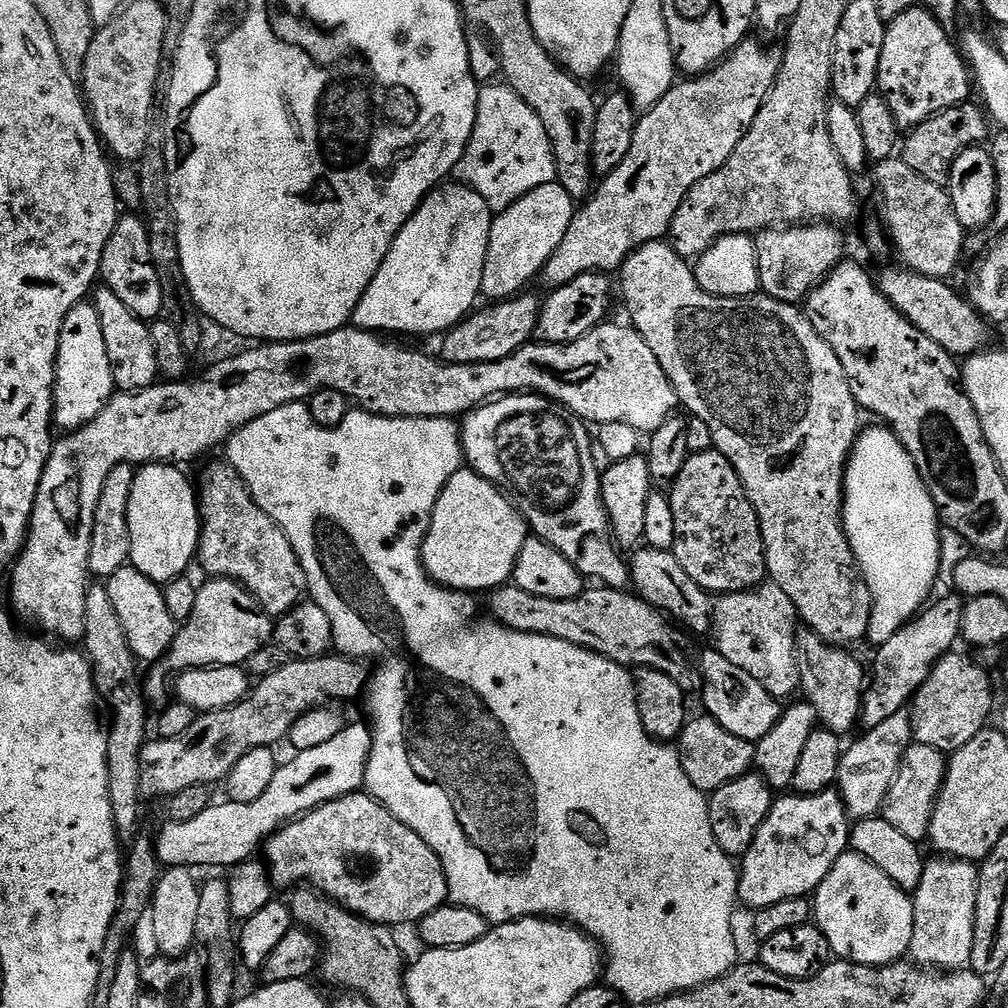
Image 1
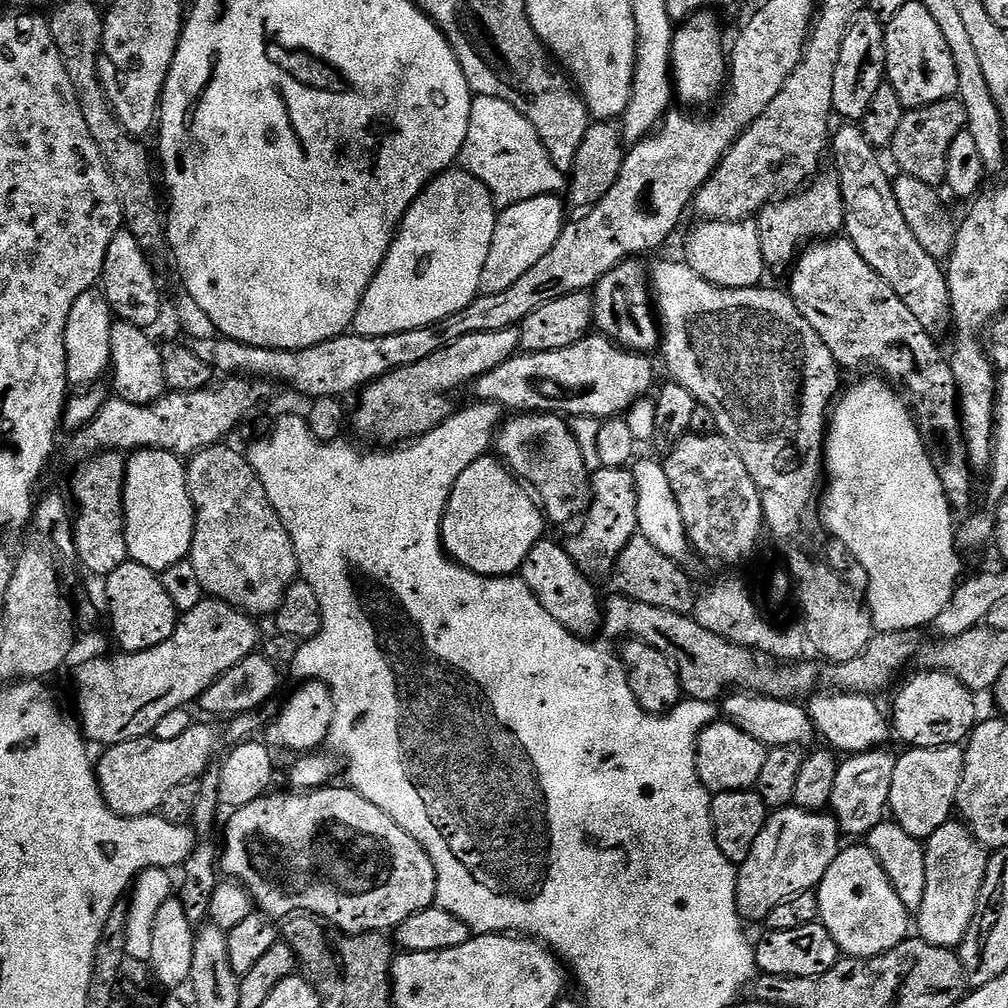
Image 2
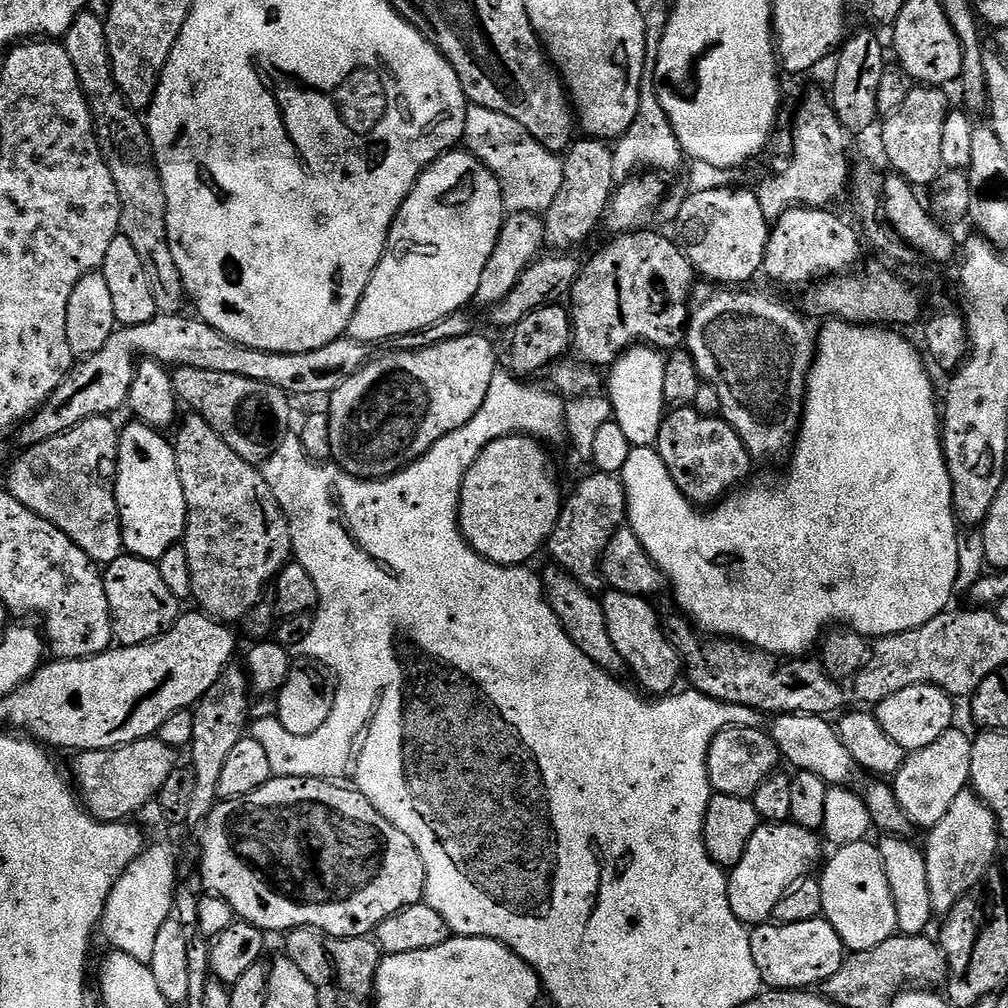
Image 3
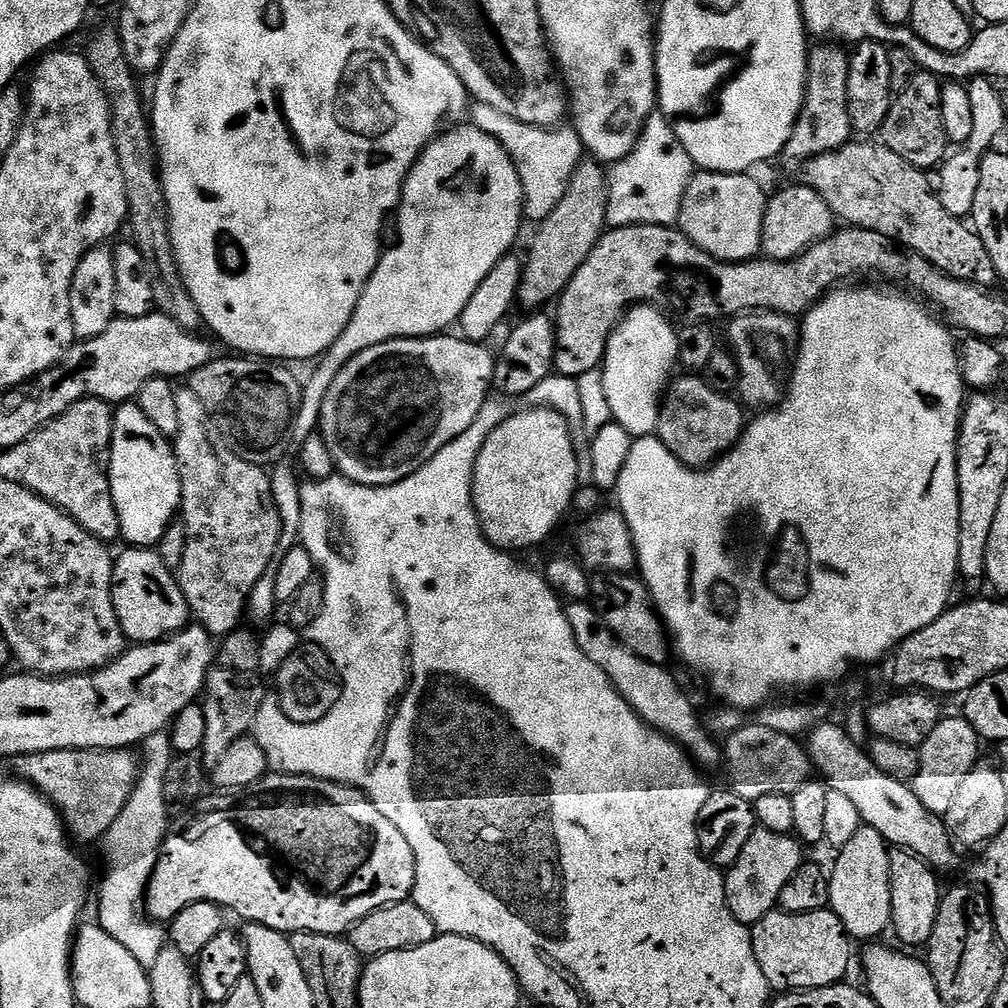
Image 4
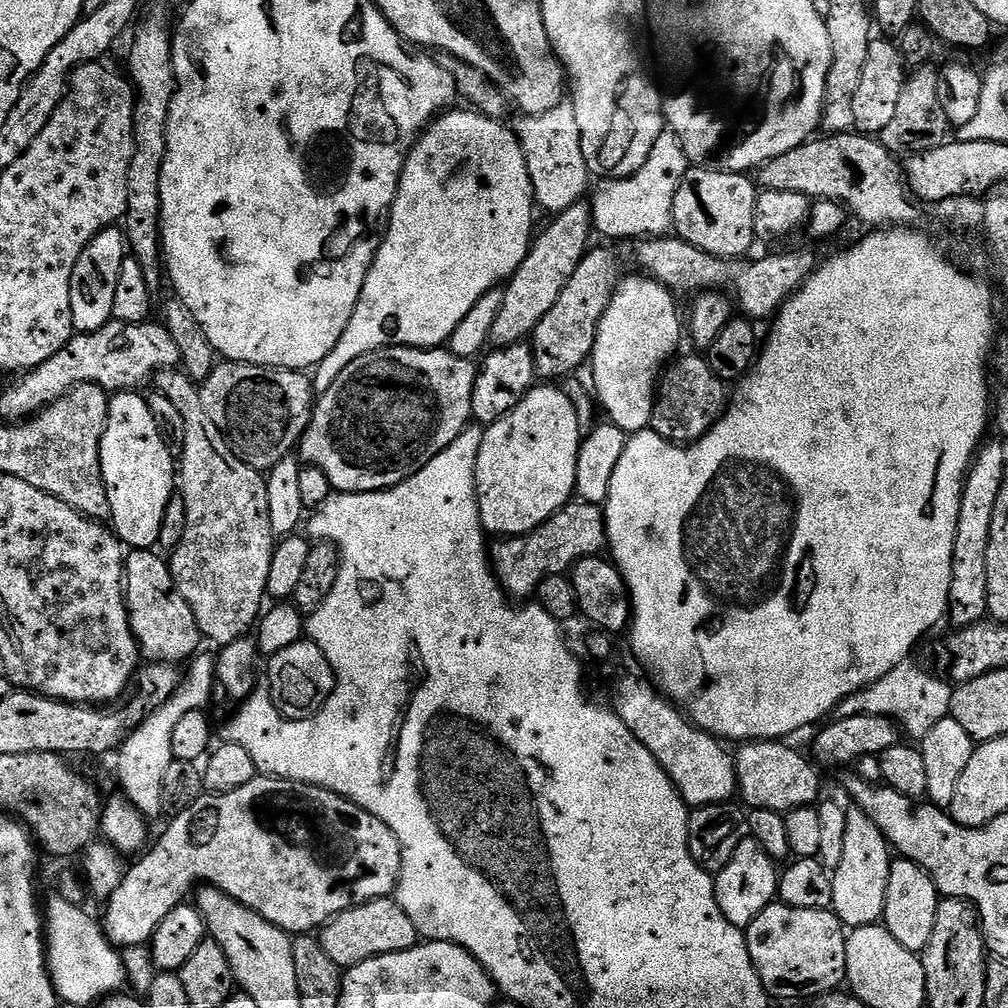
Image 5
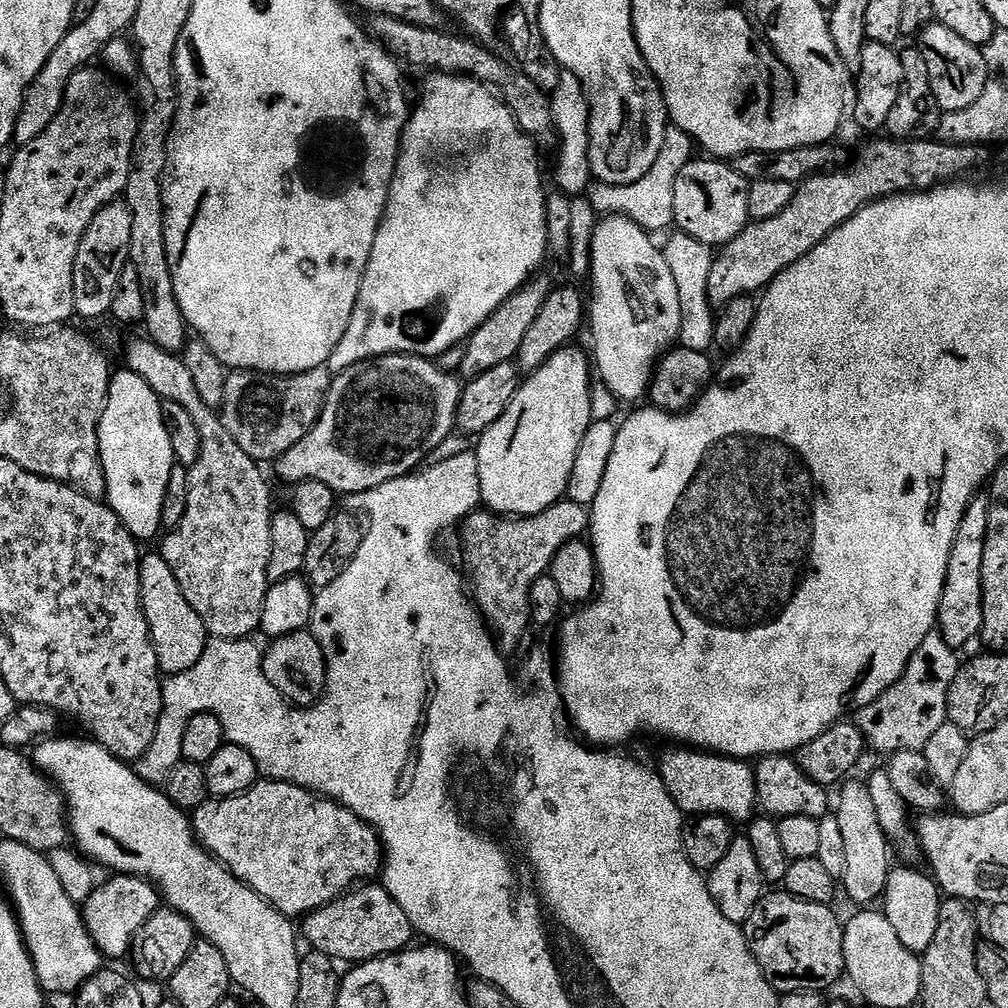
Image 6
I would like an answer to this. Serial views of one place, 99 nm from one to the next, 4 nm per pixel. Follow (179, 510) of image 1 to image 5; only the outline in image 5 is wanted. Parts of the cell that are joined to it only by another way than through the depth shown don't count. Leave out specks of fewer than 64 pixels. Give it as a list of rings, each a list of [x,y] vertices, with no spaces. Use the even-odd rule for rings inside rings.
[[[139,391],[117,392],[109,399],[108,402],[108,421],[106,422],[106,430],[102,434],[102,442],[100,443],[100,465],[102,466],[102,478],[106,482],[106,494],[110,502],[111,527],[117,536],[120,537],[120,543],[132,550],[152,550],[160,543],[160,531],[162,530],[162,518],[166,514],[166,506],[170,502],[170,498],[178,488],[178,464],[174,459],[173,449],[162,438],[162,434],[158,430],[158,422],[154,422],[154,414],[152,407],[149,406],[147,399]]]

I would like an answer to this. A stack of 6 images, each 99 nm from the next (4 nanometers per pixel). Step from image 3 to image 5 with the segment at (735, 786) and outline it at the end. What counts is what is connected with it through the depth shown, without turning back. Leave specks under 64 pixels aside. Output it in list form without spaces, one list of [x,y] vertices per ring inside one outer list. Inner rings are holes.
[[[750,740],[737,748],[740,749],[735,749],[734,759],[738,796],[749,809],[765,808],[786,813],[802,806],[813,806],[821,799],[817,765],[798,749],[791,748],[788,742]]]

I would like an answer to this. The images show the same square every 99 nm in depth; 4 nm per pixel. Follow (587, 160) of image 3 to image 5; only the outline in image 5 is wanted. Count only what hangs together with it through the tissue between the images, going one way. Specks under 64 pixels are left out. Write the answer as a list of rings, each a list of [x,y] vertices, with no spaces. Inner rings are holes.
[[[591,203],[570,206],[570,210],[555,213],[549,220],[552,221],[545,226],[544,233],[533,239],[522,266],[518,266],[516,273],[503,285],[502,310],[498,310],[491,339],[496,348],[523,344],[531,337],[538,322],[546,318],[554,302],[558,302],[562,290],[566,290],[566,282],[570,282],[574,270],[578,270],[578,262],[582,262],[593,243]]]

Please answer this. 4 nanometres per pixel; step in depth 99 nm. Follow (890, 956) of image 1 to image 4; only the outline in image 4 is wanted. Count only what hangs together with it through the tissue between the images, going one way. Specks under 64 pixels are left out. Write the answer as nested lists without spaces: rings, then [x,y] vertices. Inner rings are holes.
[[[861,826],[858,834],[846,842],[846,846],[839,849],[836,865],[830,868],[830,898],[828,899],[831,911],[836,913],[844,924],[849,937],[857,938],[865,932],[868,936],[876,936],[883,928],[892,923],[892,887],[890,886],[890,858],[888,841],[878,834],[878,830]]]

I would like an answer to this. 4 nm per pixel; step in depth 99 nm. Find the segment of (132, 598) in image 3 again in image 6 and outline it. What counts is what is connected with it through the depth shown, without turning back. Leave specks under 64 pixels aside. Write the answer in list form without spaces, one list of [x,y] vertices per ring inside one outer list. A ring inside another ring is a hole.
[[[158,554],[145,555],[140,561],[140,597],[161,673],[170,677],[190,670],[202,658],[210,637],[202,618],[198,618],[198,610],[186,602],[174,570]]]

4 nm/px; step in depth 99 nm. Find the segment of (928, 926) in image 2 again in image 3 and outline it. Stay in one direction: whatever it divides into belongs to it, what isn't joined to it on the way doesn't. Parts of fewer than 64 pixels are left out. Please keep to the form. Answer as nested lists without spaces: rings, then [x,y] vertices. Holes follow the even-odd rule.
[[[966,790],[954,798],[950,810],[946,810],[942,822],[927,833],[928,841],[922,847],[926,858],[926,879],[930,882],[930,902],[936,914],[947,914],[966,893],[993,871],[996,851],[1002,837],[996,824],[996,815],[982,802],[982,798]]]

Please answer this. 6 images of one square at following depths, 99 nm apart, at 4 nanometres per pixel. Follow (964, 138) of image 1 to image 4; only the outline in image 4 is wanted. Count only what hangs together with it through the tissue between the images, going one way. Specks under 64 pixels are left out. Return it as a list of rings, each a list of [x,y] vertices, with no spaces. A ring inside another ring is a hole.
[[[923,70],[917,71],[907,88],[892,101],[892,108],[884,119],[882,143],[894,150],[898,158],[906,158],[906,162],[910,162],[915,168],[935,169],[950,152],[950,141],[944,129],[943,101],[941,78]]]

